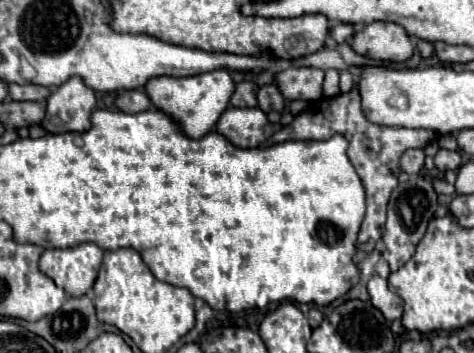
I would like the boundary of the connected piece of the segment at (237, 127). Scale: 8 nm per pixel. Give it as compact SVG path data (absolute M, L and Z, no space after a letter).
M226 108L216 130L224 134L234 146L256 148L266 140L268 118L260 108Z

